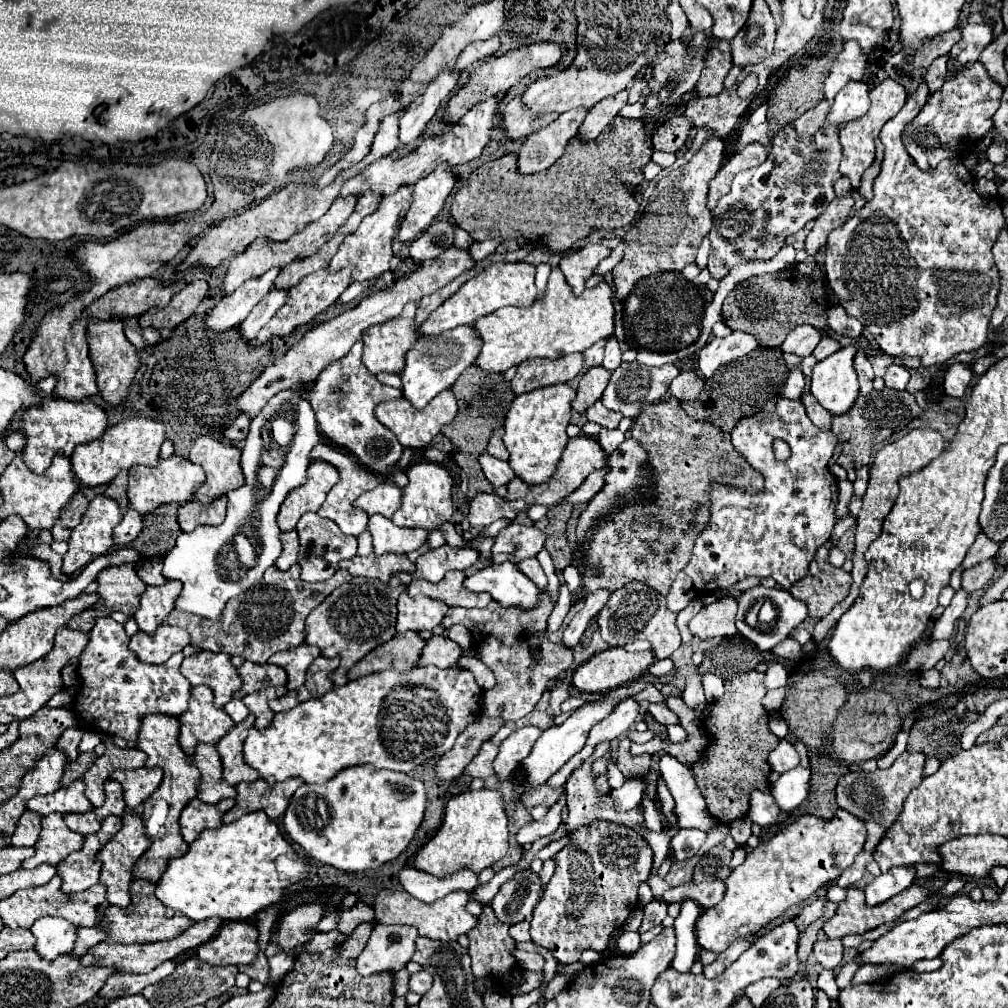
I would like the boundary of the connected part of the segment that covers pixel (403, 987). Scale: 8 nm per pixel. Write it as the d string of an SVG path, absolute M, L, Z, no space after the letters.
M405 969L393 975L393 993L395 993L397 997L403 997L403 995L409 991L409 989L407 989L407 981L409 981L409 973L407 973Z

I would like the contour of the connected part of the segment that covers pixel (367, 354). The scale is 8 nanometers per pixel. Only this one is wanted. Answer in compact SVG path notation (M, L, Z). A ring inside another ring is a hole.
M409 303L407 307L403 307L399 317L387 321L383 325L373 325L373 327L365 329L363 363L371 373L401 373L403 371L407 351L411 351L423 339L423 335L415 327L415 311L417 311L417 303Z

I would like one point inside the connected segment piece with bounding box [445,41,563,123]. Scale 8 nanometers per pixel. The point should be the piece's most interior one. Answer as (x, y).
(496, 74)

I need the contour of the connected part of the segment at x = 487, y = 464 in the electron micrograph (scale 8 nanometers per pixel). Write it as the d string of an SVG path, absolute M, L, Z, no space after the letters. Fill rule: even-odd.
M483 453L479 457L479 463L481 463L481 469L483 469L485 477L493 483L493 487L507 485L515 477L515 473L513 473L513 469L509 467L507 461L501 461L501 459L497 459L489 453Z

